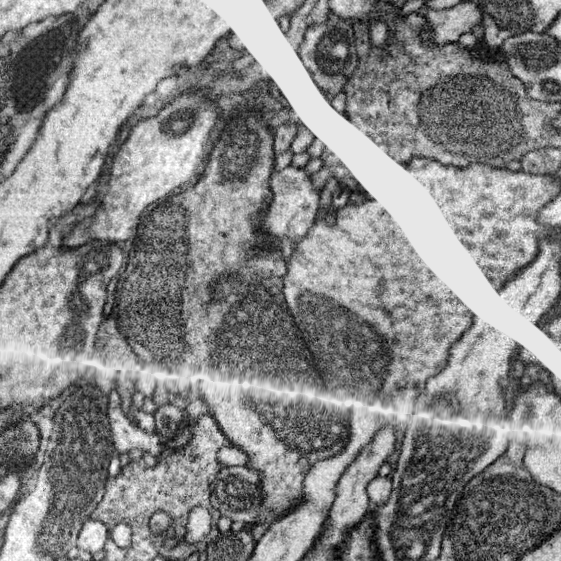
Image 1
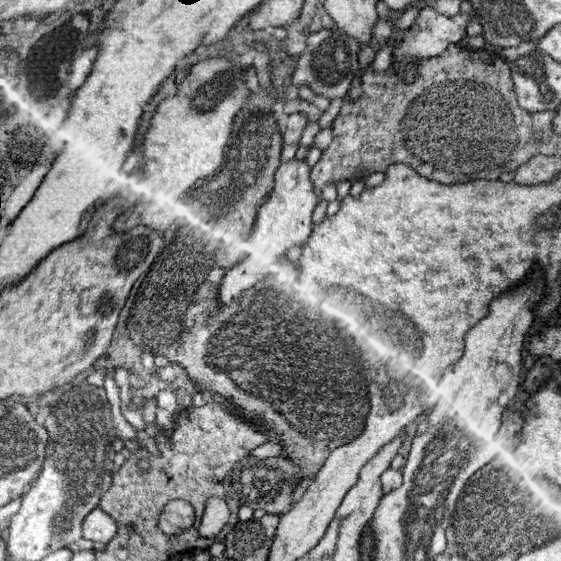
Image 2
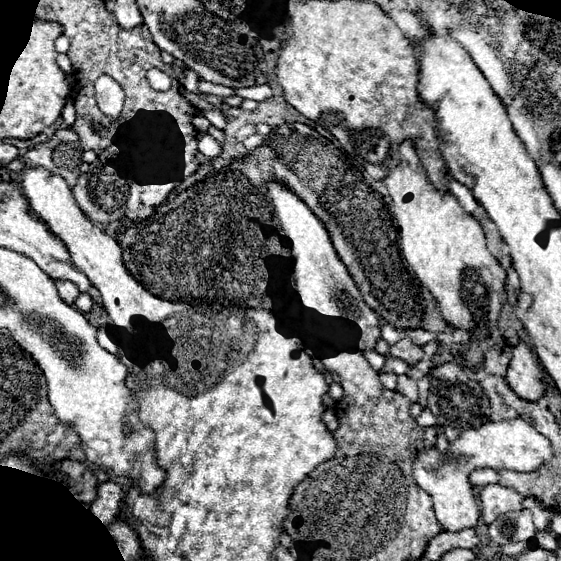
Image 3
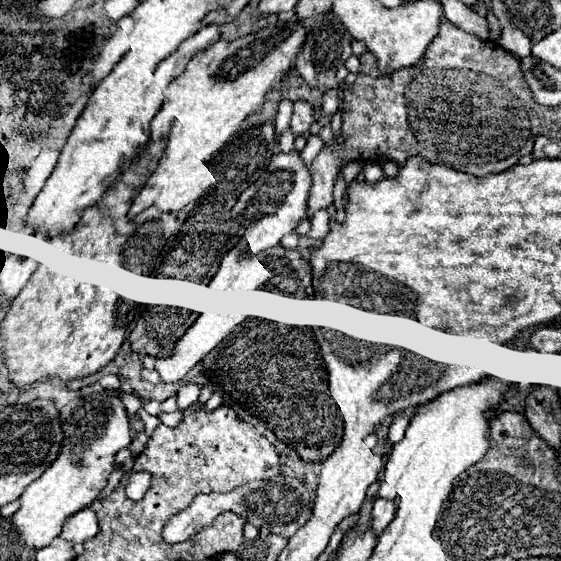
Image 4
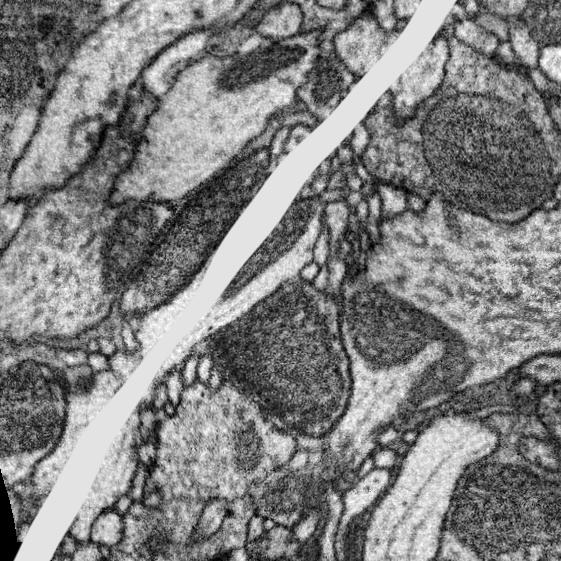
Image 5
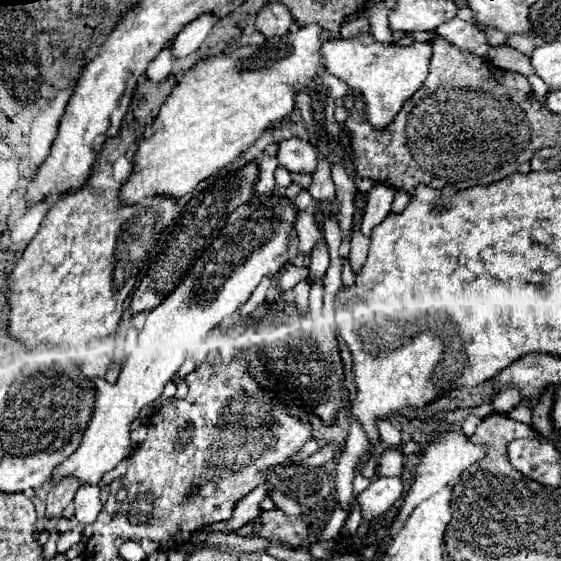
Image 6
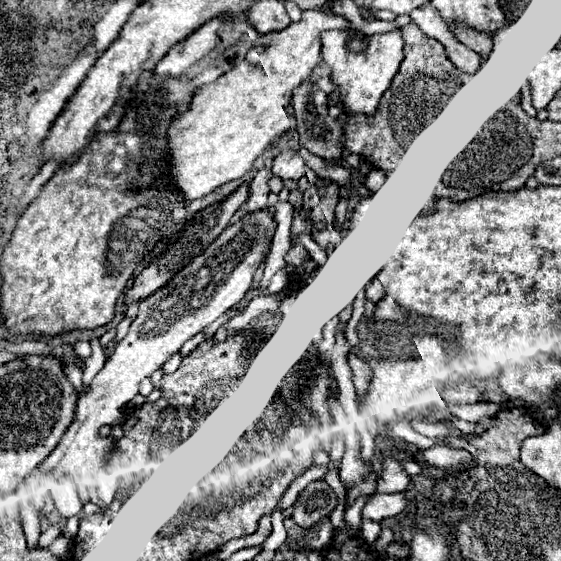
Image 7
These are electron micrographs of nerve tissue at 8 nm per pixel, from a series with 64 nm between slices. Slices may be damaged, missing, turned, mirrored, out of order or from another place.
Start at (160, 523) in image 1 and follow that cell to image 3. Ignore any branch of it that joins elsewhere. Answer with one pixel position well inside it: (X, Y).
(110, 99)

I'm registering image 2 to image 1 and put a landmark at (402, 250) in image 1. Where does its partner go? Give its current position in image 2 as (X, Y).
(410, 235)

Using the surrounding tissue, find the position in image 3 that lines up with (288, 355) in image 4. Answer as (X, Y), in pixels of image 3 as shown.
(225, 259)

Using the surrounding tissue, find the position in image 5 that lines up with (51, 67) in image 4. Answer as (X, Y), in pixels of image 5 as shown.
(19, 44)

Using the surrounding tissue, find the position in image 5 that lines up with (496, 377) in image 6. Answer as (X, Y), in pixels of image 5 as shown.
(501, 378)

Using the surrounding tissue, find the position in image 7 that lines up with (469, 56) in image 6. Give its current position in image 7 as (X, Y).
(437, 38)

